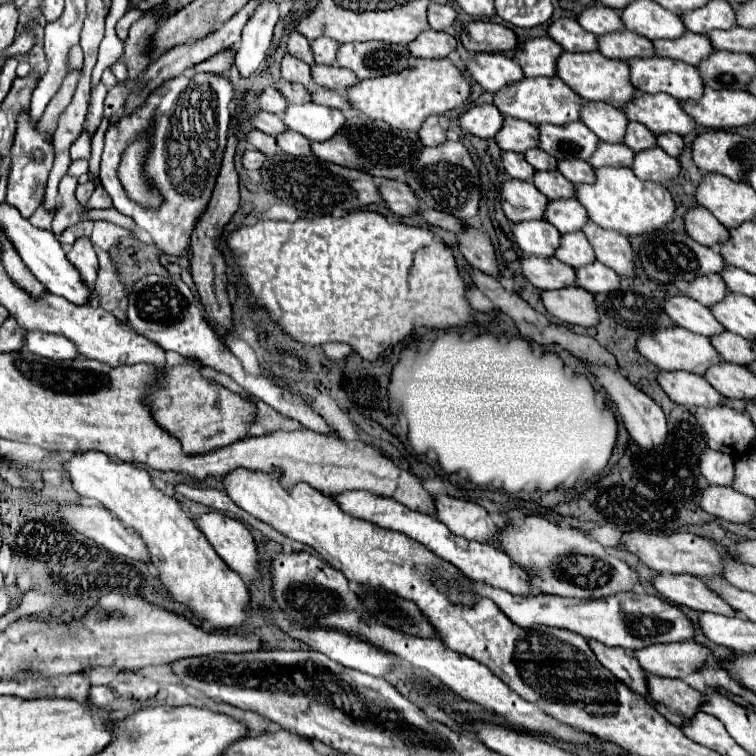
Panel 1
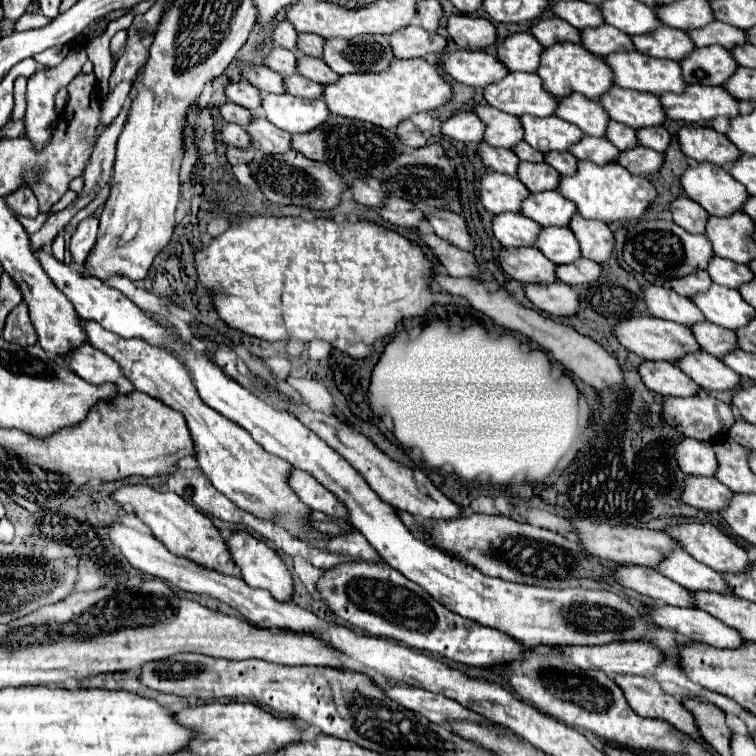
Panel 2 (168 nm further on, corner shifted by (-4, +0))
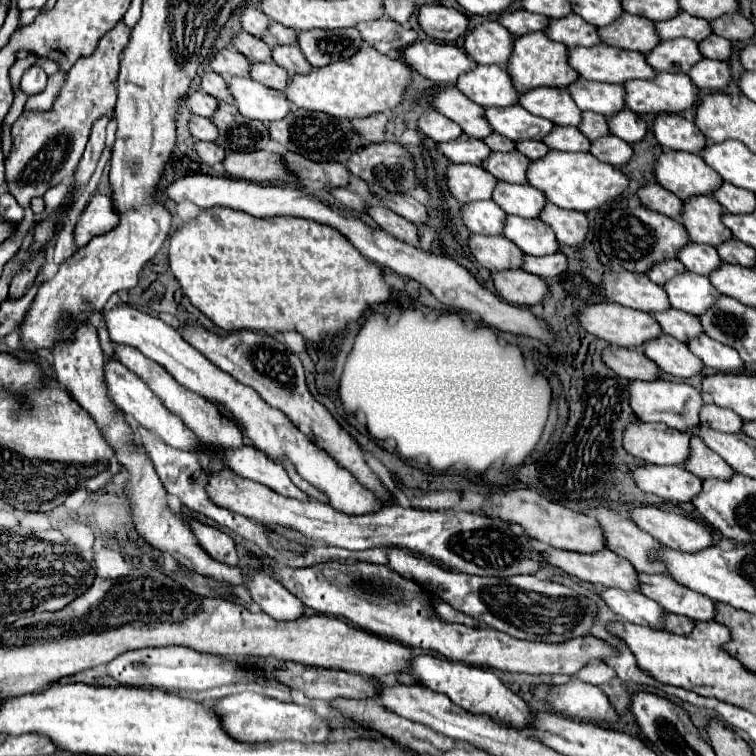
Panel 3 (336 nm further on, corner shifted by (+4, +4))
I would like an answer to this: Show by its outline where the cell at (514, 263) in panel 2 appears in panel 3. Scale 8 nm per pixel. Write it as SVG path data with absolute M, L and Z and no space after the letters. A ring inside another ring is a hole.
M471 234L467 248L473 258L487 270L509 270L521 268L523 252L505 236L479 236Z

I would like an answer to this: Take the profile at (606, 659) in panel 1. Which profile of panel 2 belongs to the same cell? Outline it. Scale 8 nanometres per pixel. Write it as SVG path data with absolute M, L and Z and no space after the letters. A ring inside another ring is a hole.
M619 678L615 682L625 692L629 706L639 716L663 718L671 722L677 730L693 736L695 740L703 740L695 728L693 716L683 708L683 704L677 698L663 692L659 682L647 678Z

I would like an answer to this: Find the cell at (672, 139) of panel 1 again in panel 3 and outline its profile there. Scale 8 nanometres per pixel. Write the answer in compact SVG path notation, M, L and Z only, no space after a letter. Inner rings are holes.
M623 110L611 118L607 118L607 126L609 126L609 132L615 134L617 138L633 144L637 140L641 140L647 132L647 126L645 122L631 110Z

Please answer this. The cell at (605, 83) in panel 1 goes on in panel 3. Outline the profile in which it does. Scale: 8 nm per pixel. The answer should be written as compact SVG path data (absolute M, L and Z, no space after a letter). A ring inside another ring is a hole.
M531 32L527 36L515 38L513 52L509 56L505 70L521 94L529 92L537 86L563 86L563 88L567 88L567 84L571 84L573 80L579 78L579 74L573 68L569 68L569 64L567 64L567 48L559 42L549 40L543 32Z

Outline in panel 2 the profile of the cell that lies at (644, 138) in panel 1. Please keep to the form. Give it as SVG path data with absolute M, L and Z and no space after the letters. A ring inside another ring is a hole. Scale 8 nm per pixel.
M615 120L609 122L607 140L611 140L619 150L629 150L631 146L635 148L635 146L639 144L639 142L637 142L637 130L627 128L627 124L619 124L619 122L615 122Z

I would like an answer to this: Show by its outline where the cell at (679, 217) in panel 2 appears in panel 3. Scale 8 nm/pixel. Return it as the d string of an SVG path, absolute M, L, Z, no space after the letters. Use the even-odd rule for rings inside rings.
M651 184L651 186L639 188L637 196L641 200L641 206L645 206L649 210L655 210L655 212L665 214L669 218L679 218L681 216L683 202L673 192L661 188L659 184Z

